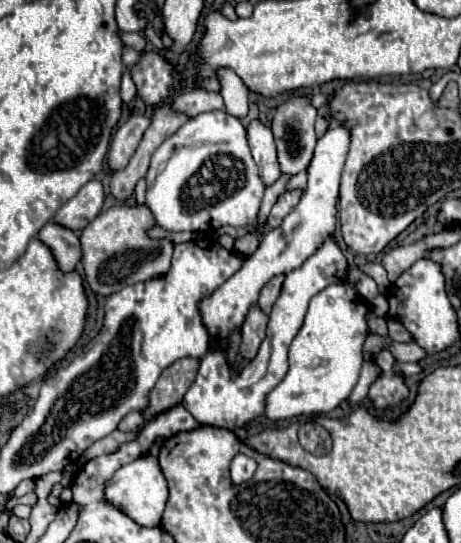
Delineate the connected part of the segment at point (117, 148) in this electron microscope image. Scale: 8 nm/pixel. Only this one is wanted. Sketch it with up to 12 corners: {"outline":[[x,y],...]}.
{"outline":[[133,114],[117,130],[109,166],[125,168],[151,124]]}

